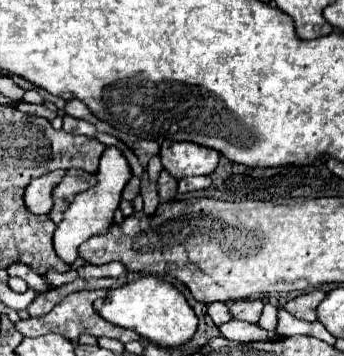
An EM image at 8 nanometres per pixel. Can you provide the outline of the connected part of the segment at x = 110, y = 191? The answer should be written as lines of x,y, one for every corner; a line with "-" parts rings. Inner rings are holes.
106,147
104,155
100,157
98,185
88,189
88,191
84,191
84,193
80,193
74,199
74,203
66,209
62,223
54,231
54,249
56,249
60,259
64,259
68,265
74,263
74,259
78,257
78,247
86,239
90,239
92,235
100,235
100,233
108,231
108,227
112,225
114,211
118,209
122,189
124,189
124,185
128,183
130,177
132,177
132,171
130,171
128,161
124,159
124,155
116,147

